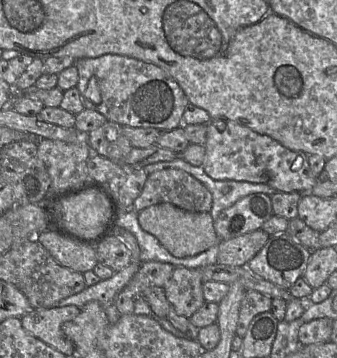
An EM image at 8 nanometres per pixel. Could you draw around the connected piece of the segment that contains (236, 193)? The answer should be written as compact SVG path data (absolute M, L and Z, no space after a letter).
M179 156L172 161L152 163L143 167L144 171L148 174L166 168L183 170L206 186L212 194L213 202L209 213L212 216L214 223L223 210L231 207L243 197L253 193L265 193L271 196L276 192L272 187L262 183L215 180L205 172L202 166L193 166Z

